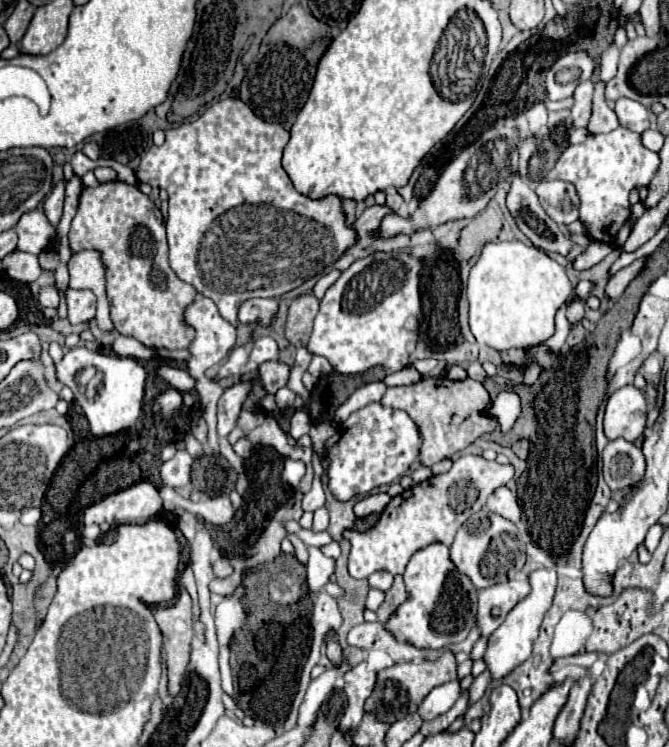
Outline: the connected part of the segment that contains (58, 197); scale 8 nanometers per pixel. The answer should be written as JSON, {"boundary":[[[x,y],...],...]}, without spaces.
{"boundary":[[[58,182],[44,202],[44,212],[46,212],[48,220],[52,222],[52,226],[56,226],[56,222],[60,222],[62,204],[64,204],[64,182]]]}

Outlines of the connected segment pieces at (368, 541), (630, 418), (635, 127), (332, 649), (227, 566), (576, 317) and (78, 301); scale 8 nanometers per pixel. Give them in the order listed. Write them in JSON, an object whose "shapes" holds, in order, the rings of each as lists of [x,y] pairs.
{"shapes":[[[[460,456],[458,460],[454,460],[452,468],[446,472],[446,474],[438,474],[438,476],[432,476],[408,490],[404,490],[402,494],[394,496],[390,500],[390,504],[382,510],[380,514],[380,520],[376,522],[374,528],[366,530],[366,532],[358,532],[356,528],[346,528],[342,532],[344,540],[348,540],[352,544],[352,550],[350,550],[350,558],[348,558],[348,570],[354,578],[368,578],[372,572],[376,570],[388,570],[390,574],[402,574],[408,560],[422,548],[430,546],[430,544],[446,544],[450,546],[452,540],[454,540],[454,534],[456,530],[474,514],[478,512],[484,504],[486,504],[486,498],[500,486],[508,484],[510,478],[512,478],[514,470],[510,464],[502,466],[498,462],[488,462],[484,460],[482,456]]],[[[632,384],[616,390],[606,404],[604,412],[604,434],[608,440],[624,438],[634,442],[646,424],[646,402],[644,394]]],[[[620,98],[616,100],[616,108],[614,108],[620,126],[632,130],[632,132],[644,132],[648,128],[648,110],[646,106],[642,106],[636,100],[630,98]]],[[[330,636],[328,638],[328,650],[326,650],[326,656],[328,656],[328,660],[332,662],[332,666],[340,666],[342,664],[342,660],[344,660],[344,656],[342,656],[342,648],[338,646],[338,642],[334,640],[334,636]]],[[[220,558],[220,560],[216,560],[216,566],[214,566],[214,576],[218,578],[218,580],[224,580],[224,578],[228,578],[230,574],[234,572],[234,568],[232,568],[232,564],[230,564],[230,560],[228,558]]],[[[572,302],[572,304],[568,306],[566,318],[568,318],[570,326],[576,326],[576,324],[584,318],[584,302]]],[[[70,290],[66,292],[68,320],[72,324],[86,324],[96,314],[96,296],[92,290]]]]}

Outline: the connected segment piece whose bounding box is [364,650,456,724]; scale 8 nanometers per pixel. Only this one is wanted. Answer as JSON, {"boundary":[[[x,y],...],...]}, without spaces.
{"boundary":[[[446,650],[438,662],[402,662],[402,664],[394,664],[392,668],[386,668],[382,672],[378,672],[376,678],[376,686],[370,694],[370,698],[364,702],[364,712],[372,714],[378,722],[384,724],[392,724],[396,720],[402,720],[406,714],[412,714],[418,710],[420,702],[424,700],[424,696],[438,684],[454,680],[456,678],[456,660],[454,654],[450,650]]]}

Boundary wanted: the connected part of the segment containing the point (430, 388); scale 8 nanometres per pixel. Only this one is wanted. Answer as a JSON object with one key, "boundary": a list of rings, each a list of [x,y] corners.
{"boundary":[[[422,378],[410,386],[388,388],[380,404],[388,408],[400,408],[414,420],[422,436],[418,462],[428,468],[444,458],[452,458],[476,438],[492,432],[498,426],[498,420],[486,414],[490,406],[486,388],[470,378],[462,382],[452,382],[450,378]]]}

